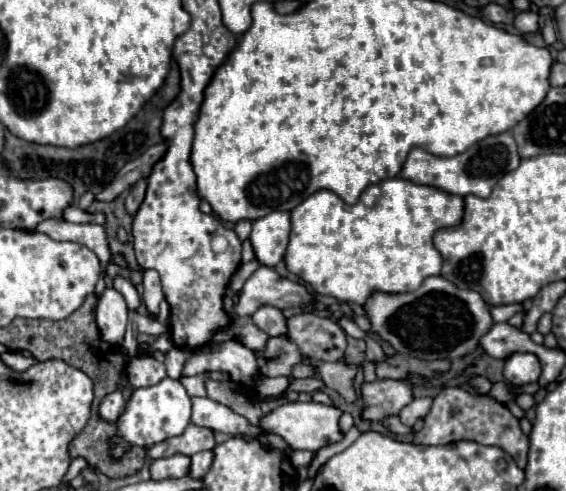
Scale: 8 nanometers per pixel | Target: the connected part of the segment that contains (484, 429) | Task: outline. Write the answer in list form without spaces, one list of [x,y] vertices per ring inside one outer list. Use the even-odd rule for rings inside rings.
[[[442,388],[442,392],[434,398],[428,416],[424,418],[424,428],[416,432],[416,444],[450,444],[458,440],[472,440],[478,444],[498,446],[508,452],[520,468],[526,466],[528,454],[528,438],[520,430],[520,422],[512,416],[506,404],[496,402],[490,396],[470,394],[462,388]]]

